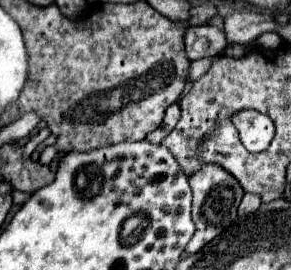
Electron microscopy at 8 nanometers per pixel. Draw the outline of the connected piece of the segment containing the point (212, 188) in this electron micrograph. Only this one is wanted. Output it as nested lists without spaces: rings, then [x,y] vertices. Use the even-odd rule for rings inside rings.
[[[216,163],[206,165],[206,167],[202,167],[202,171],[190,175],[190,187],[194,191],[192,217],[194,217],[194,223],[196,223],[196,219],[202,213],[202,231],[194,233],[194,237],[186,245],[186,253],[196,253],[206,243],[210,243],[216,235],[220,235],[230,223],[234,223],[236,209],[238,209],[238,205],[240,205],[240,201],[244,197],[244,189],[242,189],[242,185],[224,167],[218,167]]]

